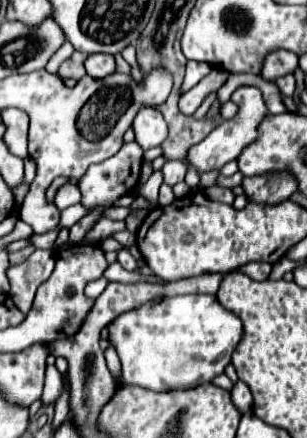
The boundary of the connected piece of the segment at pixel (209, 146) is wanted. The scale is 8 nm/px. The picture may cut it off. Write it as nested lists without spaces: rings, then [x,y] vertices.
[[[241,85],[233,95],[231,95],[231,101],[235,105],[239,105],[239,117],[233,119],[231,123],[231,131],[217,131],[213,129],[201,143],[193,145],[189,151],[187,151],[187,157],[185,157],[185,163],[193,169],[197,169],[197,173],[207,173],[207,171],[213,171],[213,169],[221,169],[225,163],[233,161],[239,157],[239,153],[243,151],[245,145],[249,145],[251,141],[255,141],[257,137],[257,125],[259,121],[263,119],[265,115],[265,103],[263,103],[263,97],[261,97],[261,91],[253,85]]]

